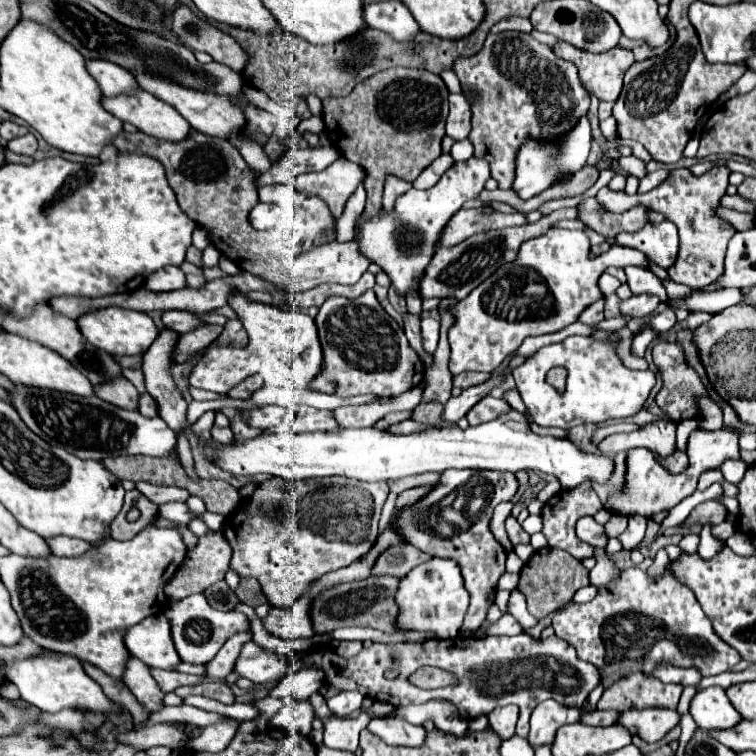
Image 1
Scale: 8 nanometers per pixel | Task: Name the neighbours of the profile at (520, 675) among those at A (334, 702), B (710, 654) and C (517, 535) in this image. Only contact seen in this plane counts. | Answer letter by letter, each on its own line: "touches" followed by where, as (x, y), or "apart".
A: touches (354, 690)
B: touches (578, 655)
C: apart

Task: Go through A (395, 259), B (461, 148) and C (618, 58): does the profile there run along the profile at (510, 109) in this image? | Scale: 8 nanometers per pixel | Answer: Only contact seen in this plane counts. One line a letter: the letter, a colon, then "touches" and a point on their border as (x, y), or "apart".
A: touches (488, 163)
B: touches (473, 146)
C: touches (574, 65)

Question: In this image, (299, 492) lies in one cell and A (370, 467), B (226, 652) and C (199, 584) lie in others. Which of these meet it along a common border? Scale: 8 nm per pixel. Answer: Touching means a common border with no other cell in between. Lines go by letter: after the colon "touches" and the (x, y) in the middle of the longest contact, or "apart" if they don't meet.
A: touches (328, 475)
B: apart
C: touches (230, 547)

